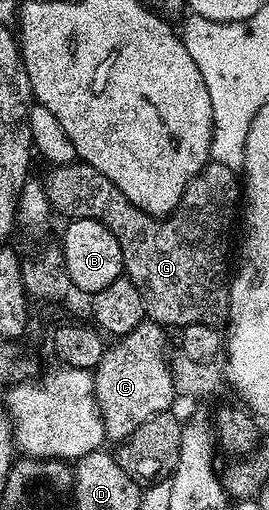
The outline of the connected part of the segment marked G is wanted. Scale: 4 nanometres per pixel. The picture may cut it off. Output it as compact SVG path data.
M74 162L72 164L59 164L48 169L50 171L43 176L45 185L45 193L49 195L49 202L54 213L62 212L66 221L78 220L79 218L91 218L92 220L101 220L103 226L107 226L107 230L111 230L111 234L115 234L115 242L119 242L119 250L123 250L123 266L125 267L124 275L129 277L129 281L135 286L135 290L139 290L139 294L143 298L143 306L148 319L156 322L156 324L164 326L169 330L180 330L191 326L192 324L202 324L203 326L211 326L212 328L221 328L229 318L229 286L231 283L231 260L229 264L229 236L225 233L225 227L228 226L229 220L225 216L238 215L239 201L243 196L243 188L239 183L238 173L231 171L227 166L219 166L215 163L208 163L205 168L195 178L191 178L191 182L187 186L187 190L183 194L183 198L179 202L179 206L175 211L169 213L168 216L152 216L143 210L135 207L130 200L119 190L119 186L115 186L115 182L111 182L111 178L107 178L103 174L99 174L99 170L95 170L95 166L84 162Z

